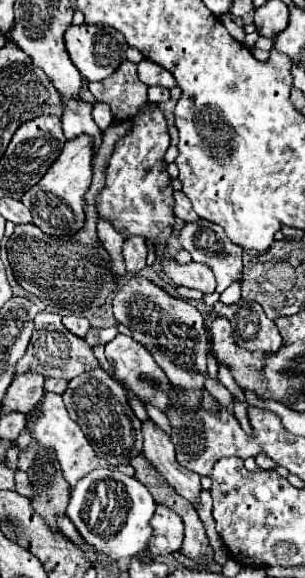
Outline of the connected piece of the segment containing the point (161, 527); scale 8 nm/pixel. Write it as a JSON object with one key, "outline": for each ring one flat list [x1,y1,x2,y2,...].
{"outline":[[157,505,157,511,149,521,149,525,153,527,153,535,149,539,149,551,153,555,169,555,181,547,183,525,177,513,165,509,163,505]]}

